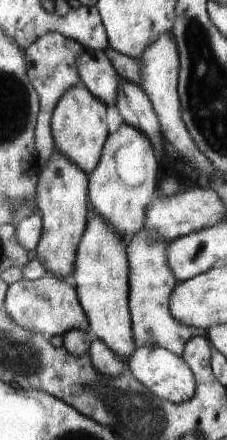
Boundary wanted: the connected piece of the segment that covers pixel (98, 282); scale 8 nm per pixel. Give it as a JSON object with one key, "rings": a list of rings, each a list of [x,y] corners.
{"rings":[[[94,211],[78,246],[75,274],[72,285],[88,322],[92,337],[102,340],[119,359],[127,363],[135,350],[134,330],[131,330],[130,306],[127,306],[127,290],[130,290],[130,266],[121,238],[113,238],[113,227]]]}

